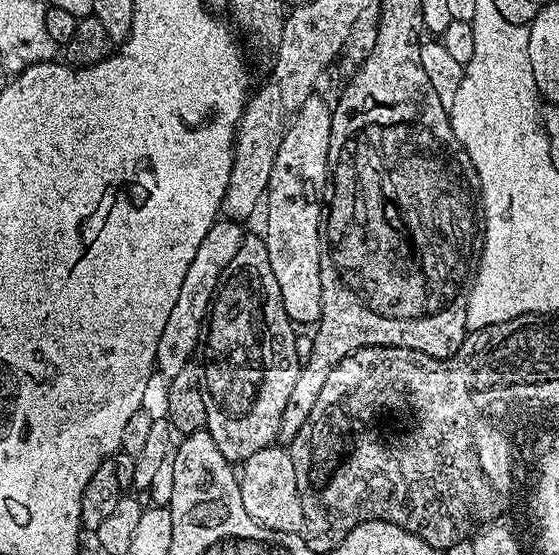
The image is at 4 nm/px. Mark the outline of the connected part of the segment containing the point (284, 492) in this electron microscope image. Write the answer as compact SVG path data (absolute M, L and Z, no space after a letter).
M273 446L266 450L258 450L258 454L250 454L238 472L240 489L242 490L242 506L246 506L246 514L262 526L279 532L303 533L304 515L302 514L302 498L298 494L298 478L294 478L294 462L292 453L287 447Z

